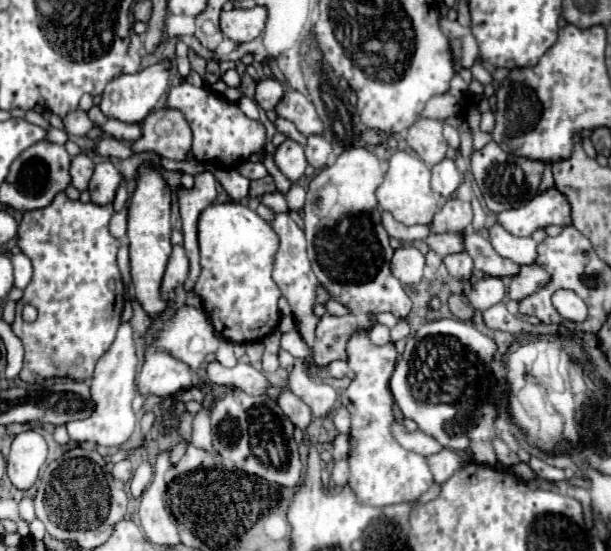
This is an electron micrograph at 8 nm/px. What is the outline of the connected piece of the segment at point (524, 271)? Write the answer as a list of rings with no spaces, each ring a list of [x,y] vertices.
[[[522,265],[520,271],[518,271],[518,275],[512,275],[510,277],[508,297],[514,299],[514,301],[520,301],[522,297],[532,295],[536,291],[536,285],[546,283],[548,279],[550,277],[548,277],[548,273],[542,267],[538,267],[538,265],[534,265],[534,267]]]

